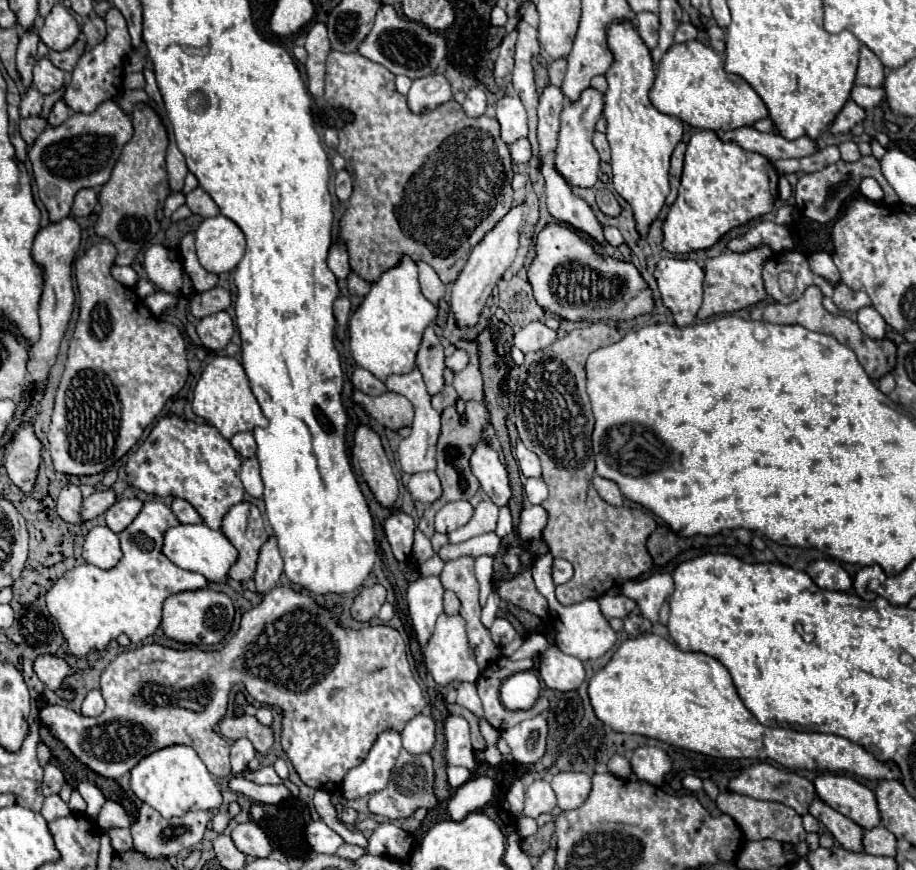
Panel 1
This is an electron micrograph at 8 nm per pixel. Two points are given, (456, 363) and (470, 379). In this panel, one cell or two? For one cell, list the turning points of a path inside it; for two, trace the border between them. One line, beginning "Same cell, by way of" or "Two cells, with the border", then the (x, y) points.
Two cells, with the border (455, 374), (459, 373), (460, 371), (463, 371), (468, 366), (470, 360), (470, 356), (469, 354), (467, 354), (467, 351), (458, 349)

